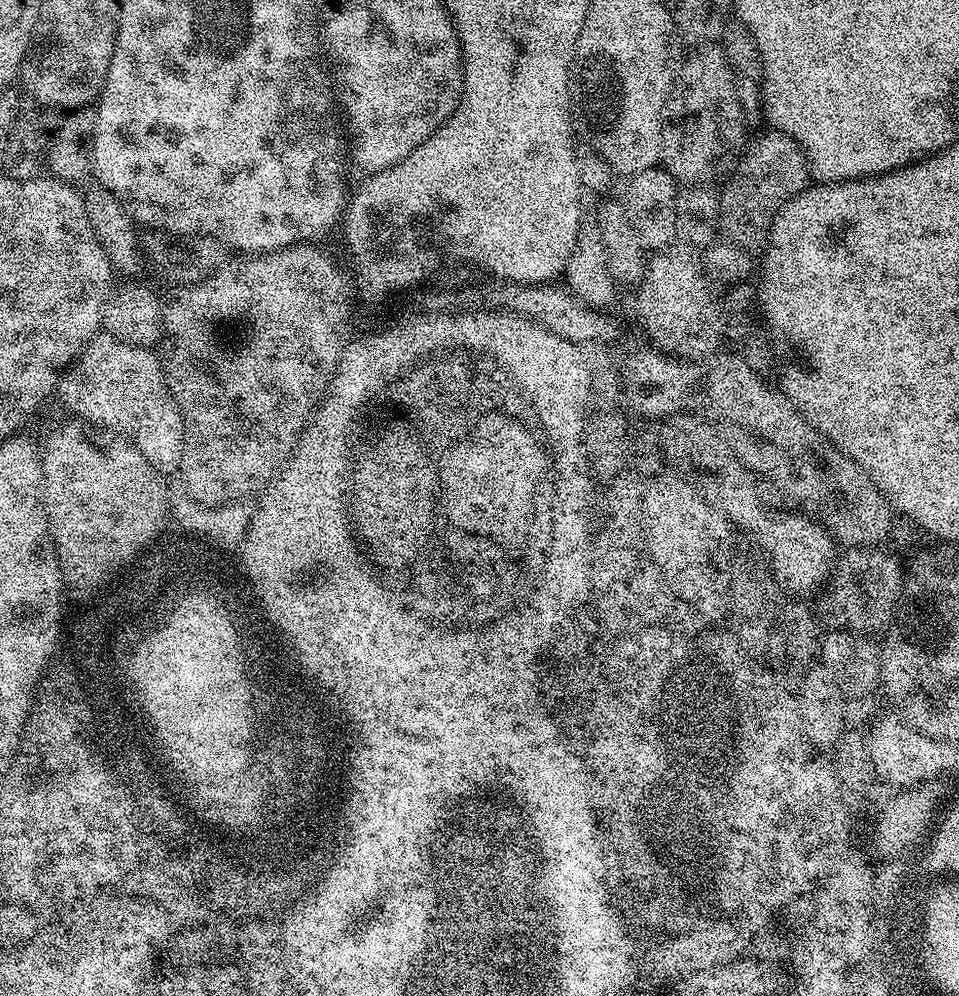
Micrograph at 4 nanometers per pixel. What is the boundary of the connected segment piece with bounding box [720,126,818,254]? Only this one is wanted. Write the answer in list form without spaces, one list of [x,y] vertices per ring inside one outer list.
[[[769,128],[761,140],[755,141],[747,149],[742,163],[727,181],[720,232],[742,250],[753,254],[763,253],[778,210],[790,206],[794,198],[806,194],[806,190],[810,190],[817,180],[812,159],[808,157],[804,144],[781,128]]]

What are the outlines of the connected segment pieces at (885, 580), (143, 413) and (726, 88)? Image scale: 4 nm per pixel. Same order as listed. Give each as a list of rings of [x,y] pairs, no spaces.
[[[880,546],[848,548],[841,556],[839,553],[819,593],[818,616],[825,625],[828,623],[829,629],[873,634],[872,632],[879,633],[891,624],[892,617],[896,614],[896,605],[900,602],[902,560],[900,564],[898,557],[891,556],[882,549]]]
[[[107,334],[98,335],[61,376],[58,400],[59,396],[75,419],[125,436],[158,471],[171,474],[179,469],[184,419],[168,389],[161,357],[153,349],[130,346]]]
[[[697,48],[684,61],[680,81],[676,83],[676,89],[668,103],[668,112],[664,116],[663,171],[670,173],[681,186],[724,178],[741,163],[745,148],[746,141],[738,106],[738,90],[734,90],[734,77],[730,75],[730,66],[726,62],[723,51],[714,48]]]

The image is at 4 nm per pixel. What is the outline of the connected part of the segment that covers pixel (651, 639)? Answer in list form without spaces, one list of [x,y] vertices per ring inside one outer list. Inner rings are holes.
[[[657,626],[632,632],[613,644],[616,645],[607,649],[602,660],[602,671],[595,685],[596,697],[590,700],[592,738],[586,745],[588,793],[592,795],[593,809],[606,829],[607,839],[618,850],[624,877],[644,903],[653,962],[672,978],[683,978],[698,970],[710,970],[741,959],[751,949],[753,938],[765,931],[771,925],[768,923],[775,916],[777,919],[778,913],[791,900],[799,896],[811,897],[845,859],[848,835],[852,832],[848,825],[850,813],[846,802],[842,802],[835,763],[831,759],[828,761],[820,753],[823,751],[806,738],[793,689],[782,686],[767,666],[761,661],[759,664],[756,661],[759,659],[740,645],[731,631],[705,630],[697,636],[681,636],[671,627]]]

